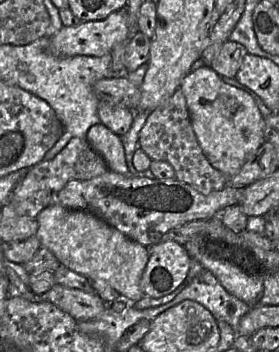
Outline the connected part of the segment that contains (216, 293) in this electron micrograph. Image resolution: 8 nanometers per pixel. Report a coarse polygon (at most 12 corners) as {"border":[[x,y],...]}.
{"border":[[205,268],[170,300],[200,303],[236,331],[251,309]]}

